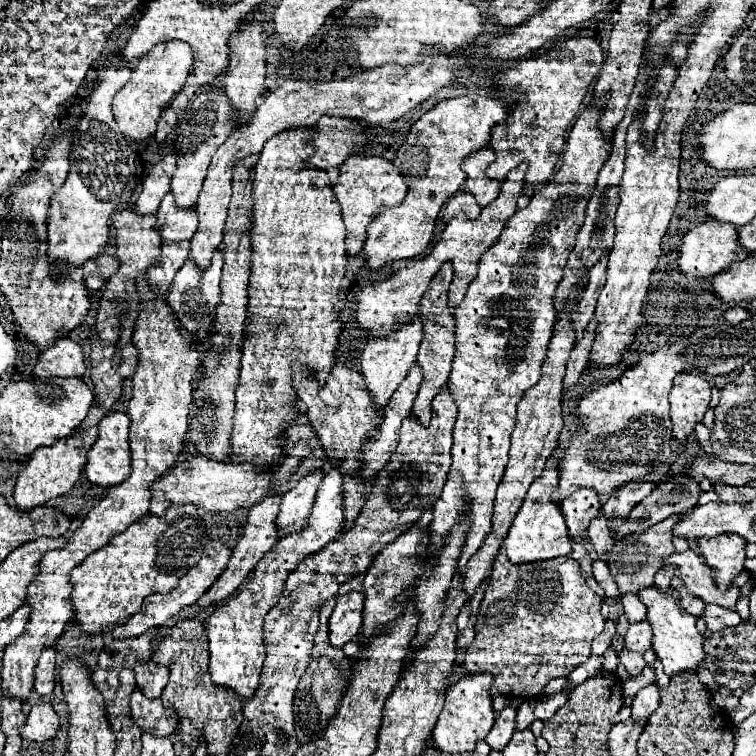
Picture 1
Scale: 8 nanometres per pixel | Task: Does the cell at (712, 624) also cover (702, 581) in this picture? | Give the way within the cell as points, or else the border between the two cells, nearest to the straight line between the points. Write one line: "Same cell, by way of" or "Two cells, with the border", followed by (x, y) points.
Two cells, with the border (705, 605), (715, 604), (718, 606), (722, 606), (722, 608), (727, 608), (728, 610), (735, 610)

